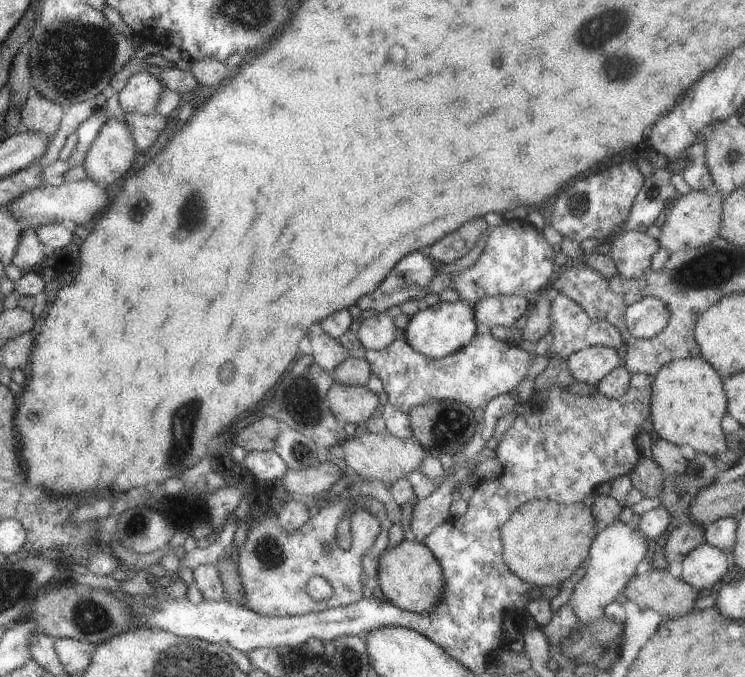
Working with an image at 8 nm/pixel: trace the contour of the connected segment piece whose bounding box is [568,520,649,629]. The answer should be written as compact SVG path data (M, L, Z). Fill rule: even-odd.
M620 520L595 536L589 548L584 576L574 587L568 602L578 617L581 629L590 621L602 618L606 605L624 590L625 584L636 574L636 566L646 558L648 541L635 525Z

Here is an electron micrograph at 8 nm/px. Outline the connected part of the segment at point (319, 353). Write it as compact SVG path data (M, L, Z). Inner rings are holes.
M326 333L310 336L310 344L312 344L311 357L325 371L333 371L350 357L350 351L340 343L339 339L332 338Z

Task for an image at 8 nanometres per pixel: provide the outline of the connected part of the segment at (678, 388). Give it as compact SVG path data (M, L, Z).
M701 356L688 357L670 361L653 377L649 411L659 439L651 449L653 459L663 472L668 475L686 472L689 461L680 451L682 444L692 446L697 453L716 455L726 452L726 439L720 422L727 412L728 401L723 380L716 369Z

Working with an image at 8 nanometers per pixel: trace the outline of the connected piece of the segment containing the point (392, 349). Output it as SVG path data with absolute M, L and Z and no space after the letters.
M480 329L465 347L439 359L428 358L417 353L401 335L385 349L367 350L365 359L370 363L373 375L382 381L386 394L388 394L387 402L402 412L408 413L416 405L425 405L431 400L444 399L464 403L470 410L483 409L494 397L511 392L524 379L528 367L535 358L534 353L526 352L520 347L517 348L516 342L498 340L492 337L488 330Z

